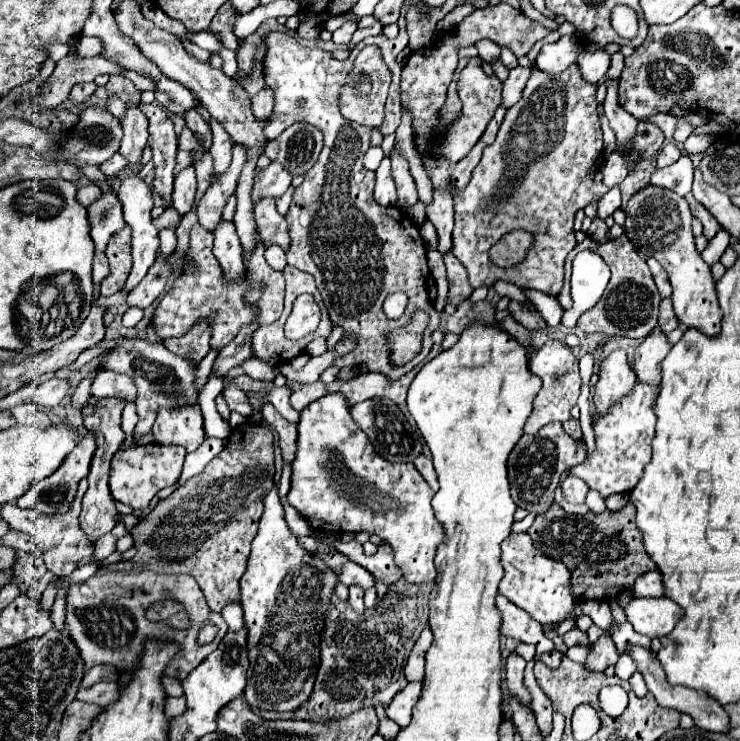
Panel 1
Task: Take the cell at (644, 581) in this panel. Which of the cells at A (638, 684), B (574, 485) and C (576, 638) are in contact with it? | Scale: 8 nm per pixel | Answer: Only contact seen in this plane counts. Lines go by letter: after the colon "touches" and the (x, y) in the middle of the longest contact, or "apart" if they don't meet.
A: apart
B: apart
C: apart

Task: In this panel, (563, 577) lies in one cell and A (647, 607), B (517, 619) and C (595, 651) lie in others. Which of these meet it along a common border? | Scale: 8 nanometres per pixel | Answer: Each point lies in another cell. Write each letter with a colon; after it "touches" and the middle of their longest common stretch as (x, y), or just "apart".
A: apart
B: touches (520, 608)
C: apart

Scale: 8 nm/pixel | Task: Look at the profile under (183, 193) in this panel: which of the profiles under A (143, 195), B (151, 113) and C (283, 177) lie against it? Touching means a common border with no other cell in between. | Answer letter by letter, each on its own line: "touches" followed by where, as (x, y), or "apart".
A: apart
B: touches (172, 191)
C: apart

